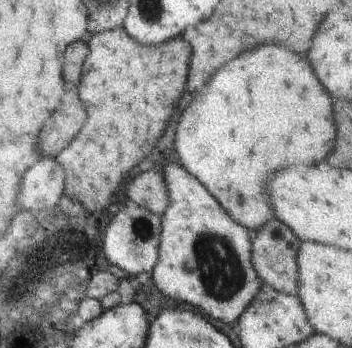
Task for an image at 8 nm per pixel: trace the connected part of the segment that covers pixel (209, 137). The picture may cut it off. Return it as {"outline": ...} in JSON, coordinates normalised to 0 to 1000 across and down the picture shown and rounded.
{"outline":[[[761,126],[659,167],[551,276],[551,293],[534,299],[506,345],[494,448],[523,489],[534,489],[534,500],[545,500],[619,575],[659,632],[719,670],[756,638],[784,629],[756,546],[767,506],[778,506],[790,483],[813,483],[824,471],[881,477],[909,466],[943,431],[949,391],[943,293],[881,178],[841,149]]]}

